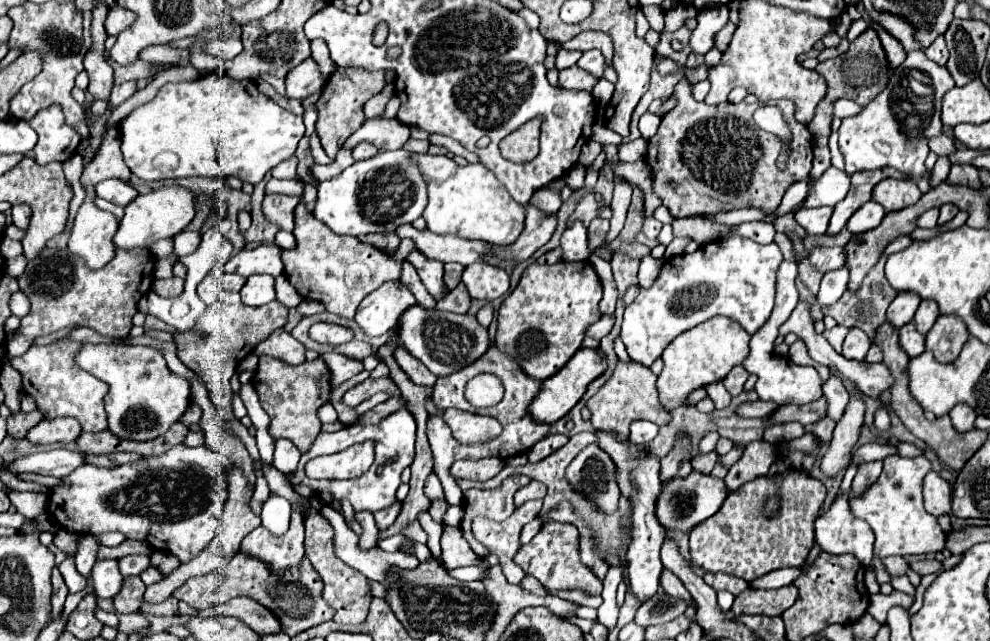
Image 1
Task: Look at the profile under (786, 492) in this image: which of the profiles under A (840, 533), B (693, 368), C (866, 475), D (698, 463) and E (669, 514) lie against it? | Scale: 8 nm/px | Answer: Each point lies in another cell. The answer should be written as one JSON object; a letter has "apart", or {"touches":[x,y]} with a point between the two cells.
{"A":{"touches":[814,526]},"B":"apart","C":"apart","D":"apart","E":{"touches":[711,515]}}

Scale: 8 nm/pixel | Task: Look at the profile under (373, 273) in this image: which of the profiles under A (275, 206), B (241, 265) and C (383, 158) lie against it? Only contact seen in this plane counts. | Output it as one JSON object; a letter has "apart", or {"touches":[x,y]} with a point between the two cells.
{"A":{"touches":[294,216]},"B":{"touches":[282,261]},"C":{"touches":[329,227]}}

